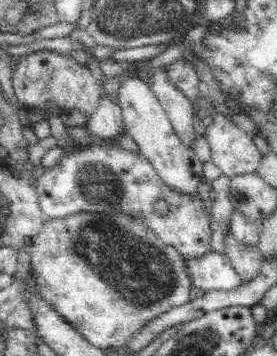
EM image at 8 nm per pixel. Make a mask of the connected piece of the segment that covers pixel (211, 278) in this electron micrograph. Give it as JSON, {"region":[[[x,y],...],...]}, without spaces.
{"region":[[[210,250],[202,256],[184,259],[184,267],[191,284],[205,292],[232,290],[243,284],[225,253]]]}

